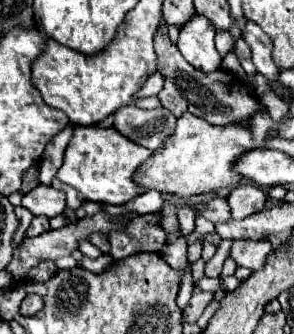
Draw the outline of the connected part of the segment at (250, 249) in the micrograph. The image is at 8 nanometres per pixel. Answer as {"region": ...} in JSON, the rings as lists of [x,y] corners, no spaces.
{"region":[[[270,238],[264,240],[234,240],[234,246],[230,250],[230,256],[238,262],[238,266],[250,268],[252,272],[256,272],[258,268],[262,268],[262,264],[266,262],[266,258],[272,252],[272,242]]]}

